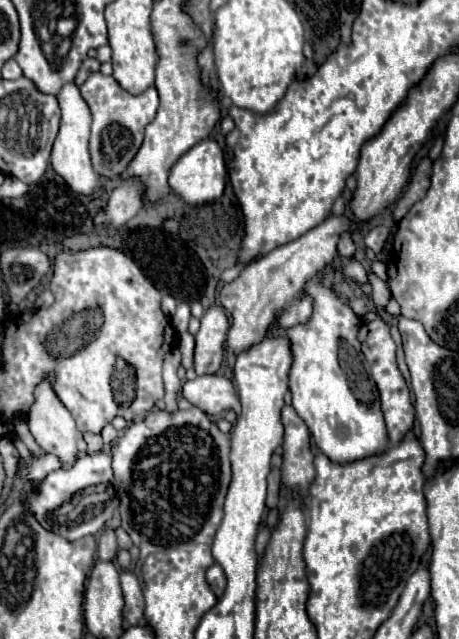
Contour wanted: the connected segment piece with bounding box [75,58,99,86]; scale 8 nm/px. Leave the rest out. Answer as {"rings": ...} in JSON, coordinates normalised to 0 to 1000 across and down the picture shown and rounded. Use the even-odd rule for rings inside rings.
{"rings":[[[190,91],[190,94],[176,100],[176,106],[172,106],[172,116],[168,116],[168,122],[163,122],[163,131],[176,135],[176,131],[190,125],[190,119],[194,119],[198,113],[211,113],[211,110],[216,110],[216,94],[211,94],[211,91]]]}

